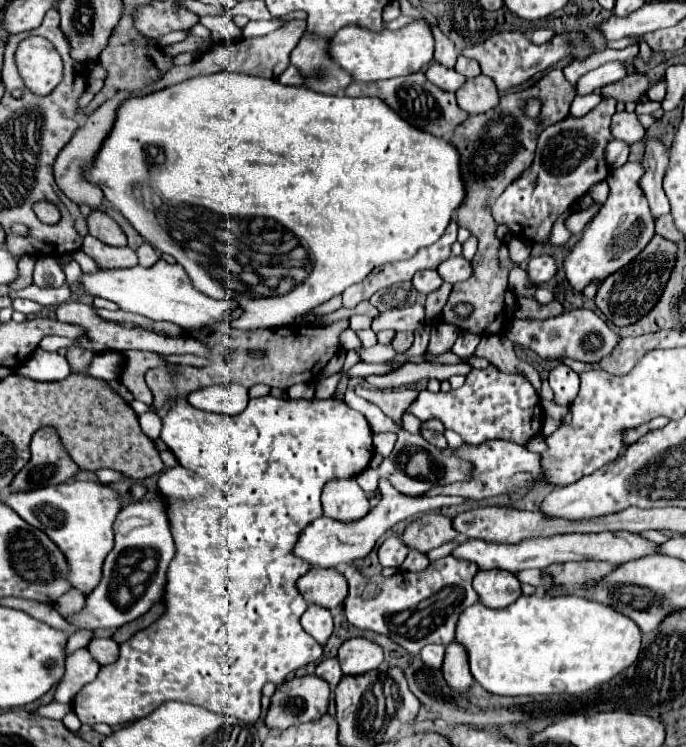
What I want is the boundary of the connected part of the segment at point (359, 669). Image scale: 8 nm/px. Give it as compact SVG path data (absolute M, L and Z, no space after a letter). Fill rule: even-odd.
M350 638L338 650L340 668L348 676L360 676L382 664L382 648L366 638Z

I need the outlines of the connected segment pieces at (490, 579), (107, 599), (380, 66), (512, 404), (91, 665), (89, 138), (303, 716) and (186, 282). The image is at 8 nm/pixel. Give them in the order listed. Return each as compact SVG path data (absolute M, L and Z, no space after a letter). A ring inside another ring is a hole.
M478 570L474 576L474 590L484 606L506 608L520 596L520 582L506 570Z
M142 500L128 504L120 510L114 522L116 544L112 552L106 556L102 568L102 580L92 590L86 606L68 622L76 628L120 628L138 616L146 614L154 602L162 598L162 590L166 584L166 570L170 560L174 558L174 542L168 528L168 520L164 520L164 506L158 500Z
M414 22L394 32L370 32L360 26L344 26L330 40L328 56L342 66L354 82L376 82L420 72L434 58L434 38L424 22Z
M492 364L484 370L472 370L466 376L464 386L458 390L438 394L422 390L418 398L410 404L408 412L420 418L422 422L430 418L442 420L444 426L458 432L466 444L482 444L486 440L508 440L524 444L542 426L542 406L536 390L532 390L532 384L524 376L504 374Z
M86 648L76 650L72 656L66 658L66 674L56 686L54 700L62 704L72 704L72 698L82 690L82 686L96 678L98 670L100 664L90 656Z
M118 94L116 98L104 102L98 110L94 110L94 112L82 122L82 126L74 132L74 136L72 136L70 142L62 148L62 152L58 154L58 158L56 158L56 162L54 162L54 178L56 178L58 188L60 188L74 204L78 204L78 206L80 206L80 204L88 204L90 208L98 208L100 202L102 202L102 190L100 190L98 186L92 186L90 182L84 182L84 178L80 176L80 174L82 174L82 166L88 164L88 162L94 158L94 154L98 152L102 140L106 138L106 134L108 134L110 128L112 128L112 122L114 122L114 116L116 116L116 108L120 106L122 100L126 100L126 98L130 98L130 96L136 96L136 94Z
M314 674L286 680L270 698L270 708L264 716L264 724L270 730L286 730L290 726L312 722L326 714L328 698L328 682Z
M158 260L152 268L122 268L122 270L98 270L94 274L84 274L82 278L84 290L92 296L100 296L116 302L126 312L136 312L152 320L166 320L182 326L184 330L198 330L216 322L224 322L226 314L236 308L236 302L216 300L200 294L184 272L180 264L168 264Z

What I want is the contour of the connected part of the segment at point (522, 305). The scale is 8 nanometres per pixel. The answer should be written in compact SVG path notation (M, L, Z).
M518 298L516 316L518 318L550 318L564 312L564 306L558 300L548 304L538 304L534 298Z

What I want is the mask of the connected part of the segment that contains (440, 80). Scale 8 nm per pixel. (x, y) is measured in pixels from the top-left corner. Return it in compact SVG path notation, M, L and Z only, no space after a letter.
M438 62L430 64L428 70L426 70L426 76L432 84L440 86L442 90L448 90L448 92L456 92L464 82L466 78L462 74L458 74L454 68L446 68L446 66L440 66Z

